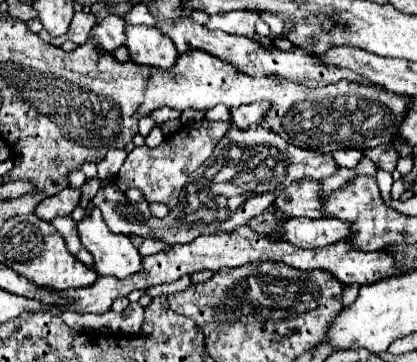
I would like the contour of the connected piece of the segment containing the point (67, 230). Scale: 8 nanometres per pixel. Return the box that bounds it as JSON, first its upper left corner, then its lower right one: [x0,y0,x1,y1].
[51,217,95,269]

